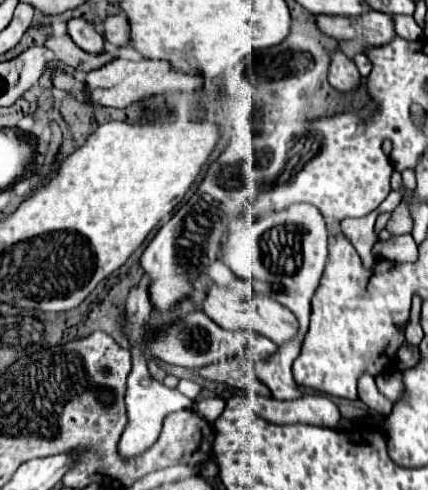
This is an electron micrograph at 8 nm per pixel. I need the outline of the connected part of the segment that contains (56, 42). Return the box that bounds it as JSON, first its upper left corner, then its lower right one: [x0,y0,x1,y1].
[45,35,113,73]

